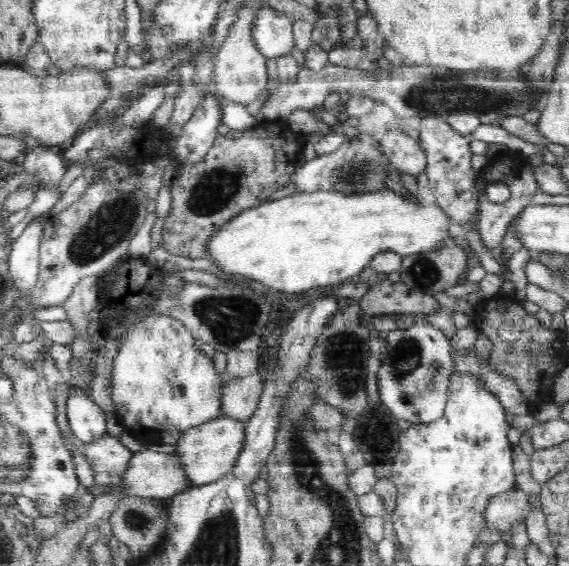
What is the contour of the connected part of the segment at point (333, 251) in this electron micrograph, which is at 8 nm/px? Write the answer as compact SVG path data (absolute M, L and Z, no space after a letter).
M335 191L298 192L296 195L289 195L288 197L282 197L282 199L266 200L262 205L245 209L244 212L230 219L229 223L210 239L210 243L208 243L210 256L207 259L216 265L216 269L220 269L221 276L224 273L229 273L232 276L247 277L272 290L281 291L285 294L300 294L313 288L342 284L340 282L349 280L354 275L358 275L365 267L368 267L372 261L372 255L377 255L378 252L390 251L400 255L412 255L420 252L436 251L440 247L450 247L452 241L450 241L450 231L448 229L450 229L450 218L442 211L441 207L434 207L434 205L422 207L414 201L406 201L406 199L398 197L394 191L374 191L374 193L362 193L362 195L344 195Z

